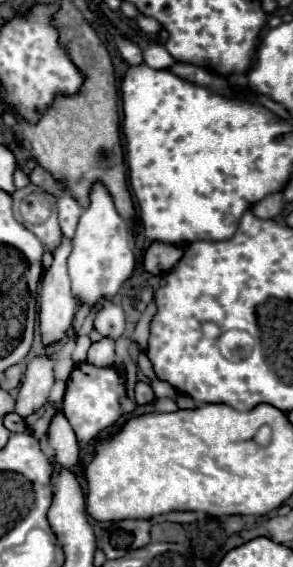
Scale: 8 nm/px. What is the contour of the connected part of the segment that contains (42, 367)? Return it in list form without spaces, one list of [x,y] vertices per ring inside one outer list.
[[[34,357],[28,363],[22,385],[16,395],[16,413],[20,417],[30,417],[48,401],[48,393],[54,385],[54,359]]]

